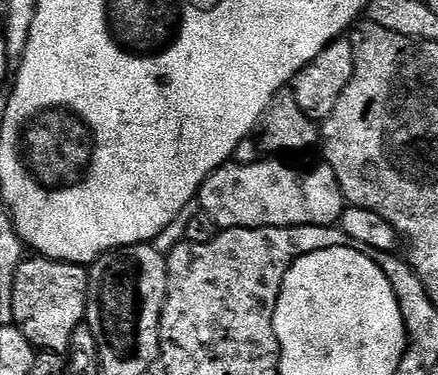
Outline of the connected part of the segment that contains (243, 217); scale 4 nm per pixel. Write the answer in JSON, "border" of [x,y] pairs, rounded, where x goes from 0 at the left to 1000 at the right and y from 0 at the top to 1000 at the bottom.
{"border":[[[632,421],[594,435],[527,429],[484,459],[457,512],[459,560],[502,611],[518,605],[758,605],[795,544],[767,461],[742,440],[719,456],[669,456]]]}

